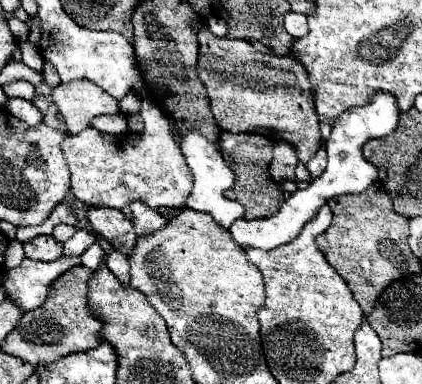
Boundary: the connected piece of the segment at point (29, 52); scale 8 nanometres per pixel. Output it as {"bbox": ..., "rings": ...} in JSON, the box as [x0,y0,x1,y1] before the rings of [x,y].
{"bbox":[19,41,43,71],"rings":[[[25,41],[25,43],[19,43],[19,49],[21,49],[21,55],[23,55],[23,63],[27,67],[31,67],[33,71],[41,71],[43,57],[39,57],[37,47],[33,47],[29,41]]]}

